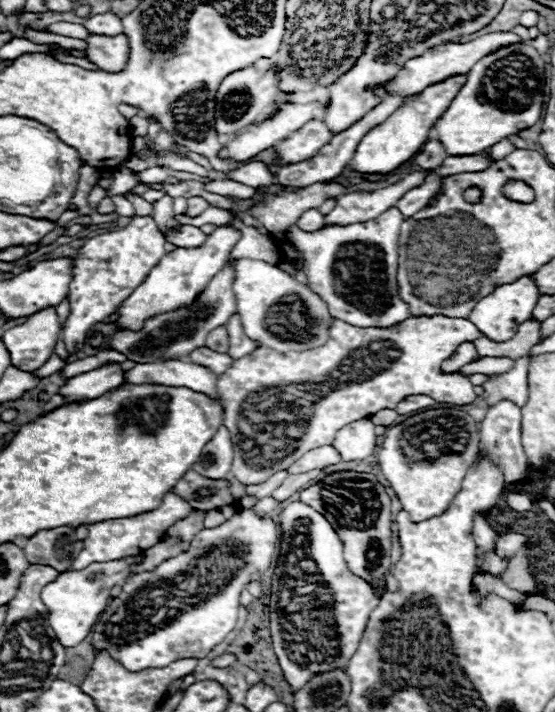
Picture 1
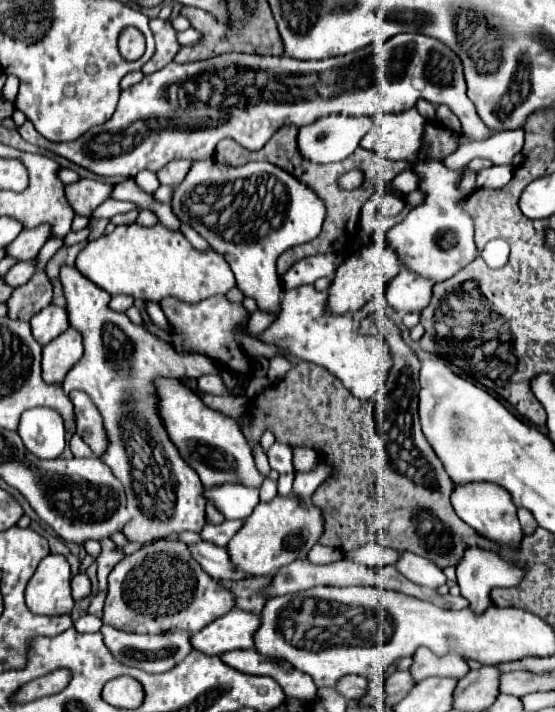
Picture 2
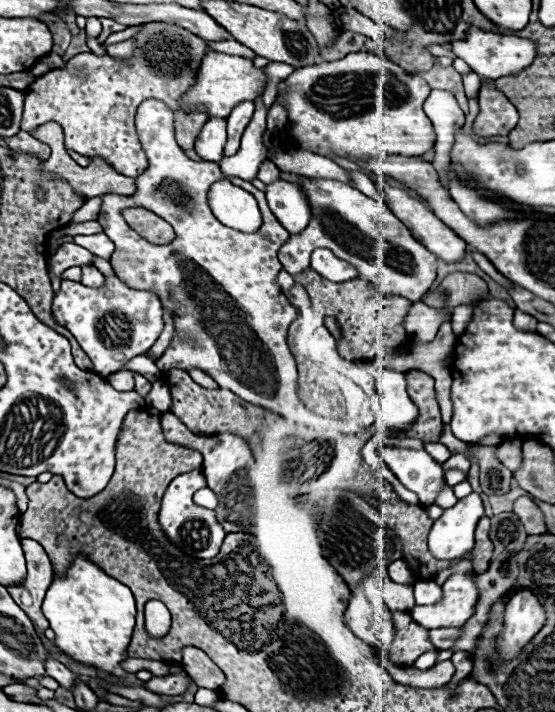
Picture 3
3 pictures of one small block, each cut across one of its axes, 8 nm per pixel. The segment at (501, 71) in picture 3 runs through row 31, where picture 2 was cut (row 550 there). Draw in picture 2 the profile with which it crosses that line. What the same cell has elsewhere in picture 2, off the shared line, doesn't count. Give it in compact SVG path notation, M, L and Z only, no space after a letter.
M468 548L456 566L456 574L462 596L470 602L470 608L474 608L476 614L482 614L486 608L490 608L492 588L514 586L524 576L522 568L482 548Z

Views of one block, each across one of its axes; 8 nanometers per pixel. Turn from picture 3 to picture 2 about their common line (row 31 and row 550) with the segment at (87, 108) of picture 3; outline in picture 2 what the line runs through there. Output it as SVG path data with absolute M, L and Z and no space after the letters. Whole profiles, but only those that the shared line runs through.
M160 540L126 556L110 572L102 622L136 634L172 634L178 630L194 634L232 606L234 596L202 572L200 564L186 552L184 542Z

